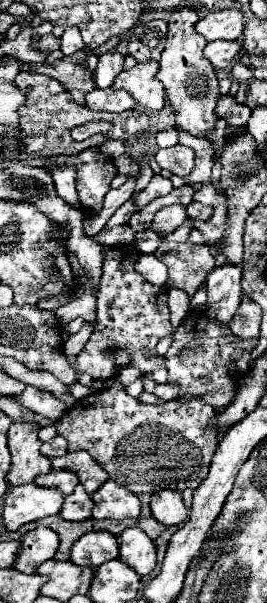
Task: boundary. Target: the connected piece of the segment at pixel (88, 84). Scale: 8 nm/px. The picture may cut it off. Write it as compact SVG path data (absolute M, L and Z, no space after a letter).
M77 51L75 55L64 56L51 65L47 65L47 63L25 65L25 63L21 63L21 69L51 75L53 79L60 81L67 91L71 91L75 103L85 105L85 95L95 89L95 81L89 73L85 57L87 55L83 51Z

